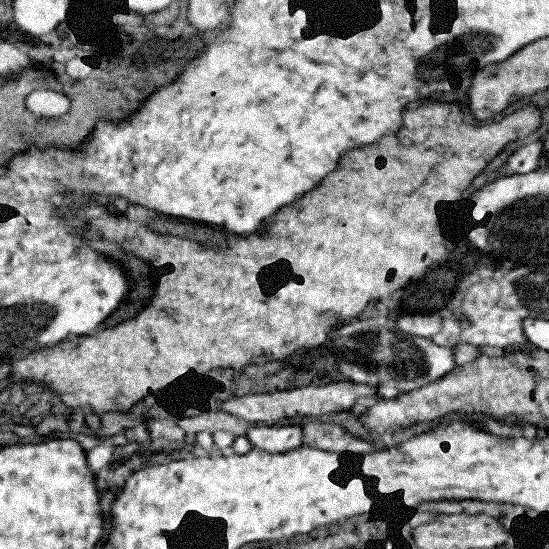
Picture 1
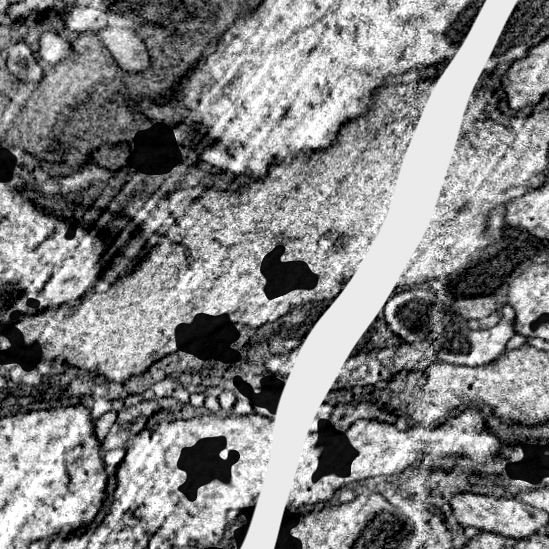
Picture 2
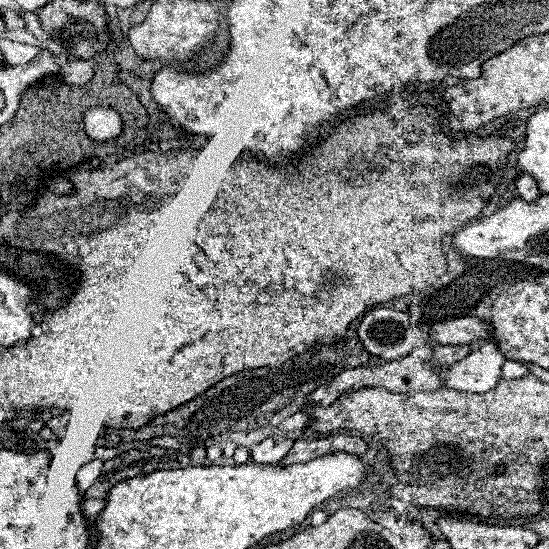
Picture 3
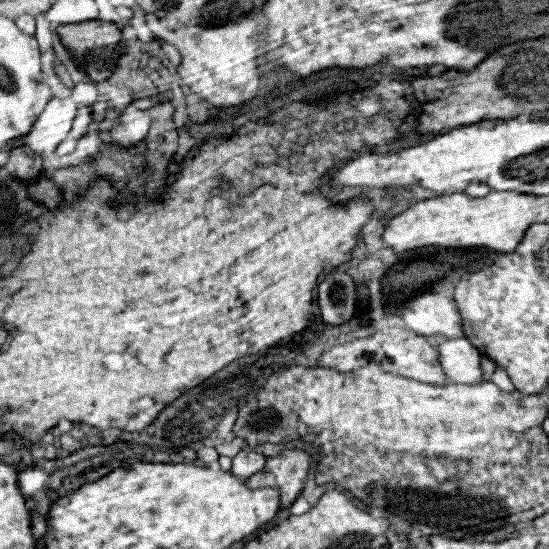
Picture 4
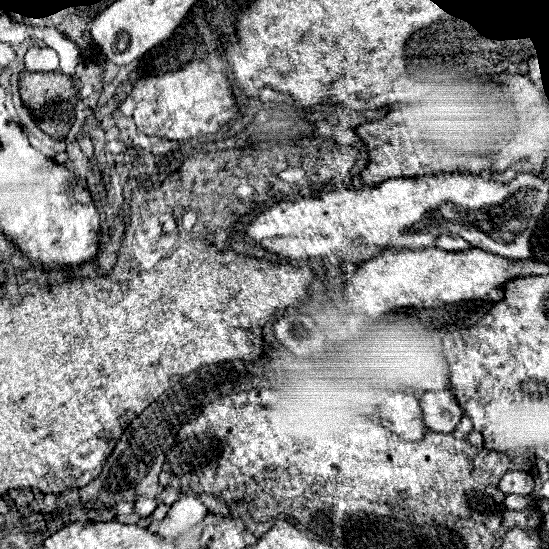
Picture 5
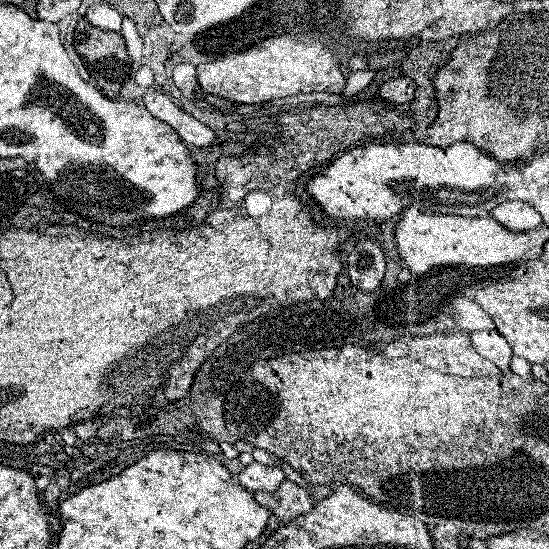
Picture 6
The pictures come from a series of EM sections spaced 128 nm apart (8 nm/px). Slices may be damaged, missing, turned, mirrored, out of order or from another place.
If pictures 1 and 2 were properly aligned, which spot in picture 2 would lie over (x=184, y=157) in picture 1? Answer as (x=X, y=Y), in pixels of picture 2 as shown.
(x=214, y=113)

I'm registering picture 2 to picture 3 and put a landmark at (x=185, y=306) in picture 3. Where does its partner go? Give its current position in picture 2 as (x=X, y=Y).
(x=181, y=260)

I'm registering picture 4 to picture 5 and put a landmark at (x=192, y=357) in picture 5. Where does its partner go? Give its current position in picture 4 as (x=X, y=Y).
(x=242, y=334)

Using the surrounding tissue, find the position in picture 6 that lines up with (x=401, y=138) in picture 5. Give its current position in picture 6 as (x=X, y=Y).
(x=475, y=85)

